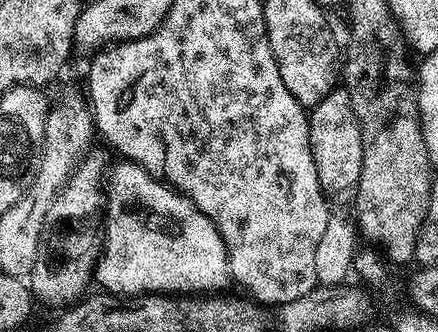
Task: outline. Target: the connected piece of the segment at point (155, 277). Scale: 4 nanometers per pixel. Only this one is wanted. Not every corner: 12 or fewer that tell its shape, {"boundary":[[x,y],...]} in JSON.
{"boundary":[[117,161],[95,281],[112,296],[226,282],[216,226]]}

